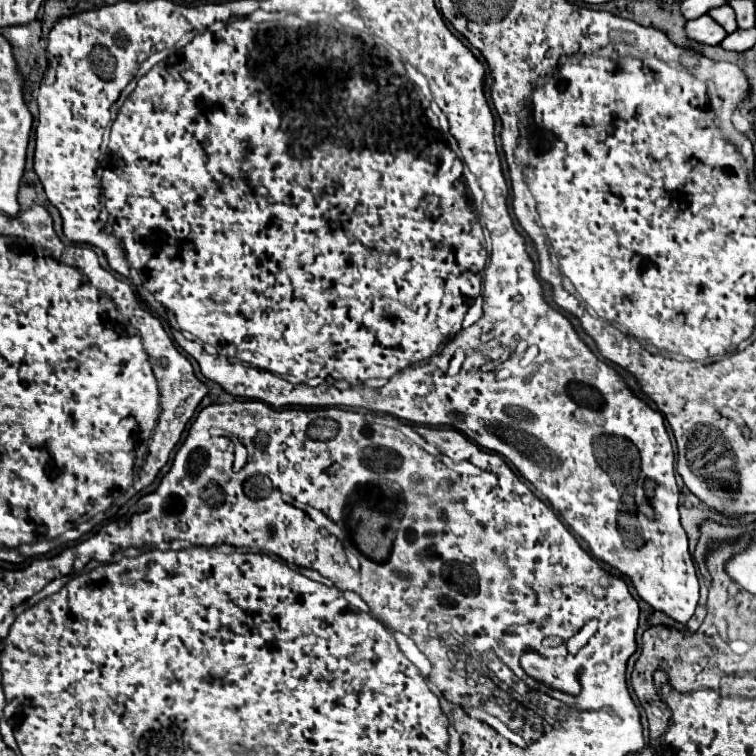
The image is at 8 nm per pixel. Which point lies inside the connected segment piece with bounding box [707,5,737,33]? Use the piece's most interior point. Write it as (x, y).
(724, 15)

